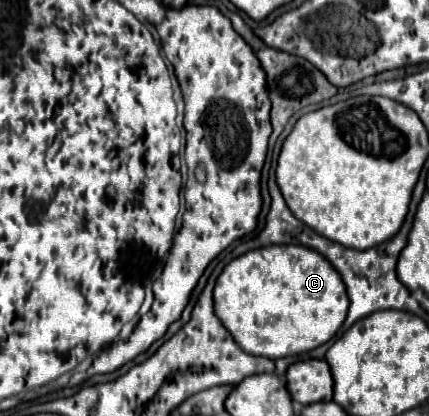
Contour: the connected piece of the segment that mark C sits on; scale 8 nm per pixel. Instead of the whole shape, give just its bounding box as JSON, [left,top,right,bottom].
[213,246,349,360]

